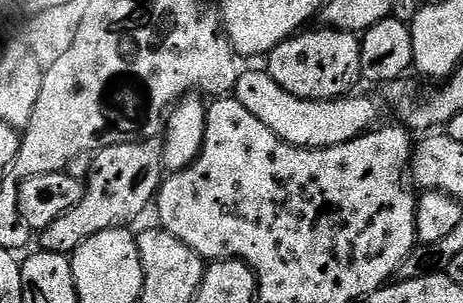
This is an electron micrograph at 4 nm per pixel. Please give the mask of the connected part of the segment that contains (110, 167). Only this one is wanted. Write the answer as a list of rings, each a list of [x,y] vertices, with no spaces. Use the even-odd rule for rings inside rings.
[[[148,141],[145,143],[125,143],[106,147],[103,151],[94,152],[95,164],[90,174],[85,179],[83,196],[69,213],[57,217],[53,225],[49,225],[38,236],[38,246],[44,251],[52,251],[58,255],[70,256],[89,237],[93,237],[102,231],[108,231],[114,227],[127,227],[142,213],[143,210],[152,206],[153,200],[159,193],[159,184],[165,178],[163,165],[163,149],[158,142]]]

